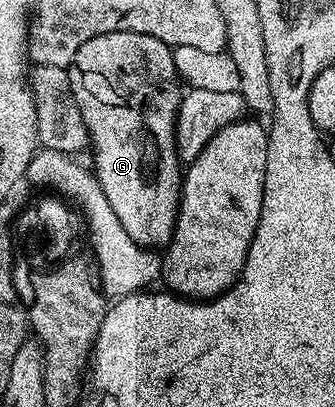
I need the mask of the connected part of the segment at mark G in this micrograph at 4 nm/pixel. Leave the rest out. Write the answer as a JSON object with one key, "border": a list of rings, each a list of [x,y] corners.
{"border":[[[114,31],[113,33],[101,33],[101,37],[93,37],[93,41],[85,41],[81,49],[77,49],[77,57],[71,62],[67,72],[73,97],[81,109],[81,117],[87,126],[87,137],[90,150],[95,150],[95,164],[93,170],[97,181],[101,185],[102,192],[105,193],[106,200],[113,208],[113,213],[117,213],[117,221],[121,221],[125,233],[133,241],[137,241],[142,247],[148,249],[163,249],[171,242],[171,234],[175,228],[175,218],[179,216],[179,193],[181,190],[181,160],[178,154],[172,153],[175,145],[175,115],[179,112],[179,100],[181,98],[181,80],[175,73],[175,56],[172,48],[166,47],[157,37],[149,37],[145,33],[125,33],[124,31]]]}

